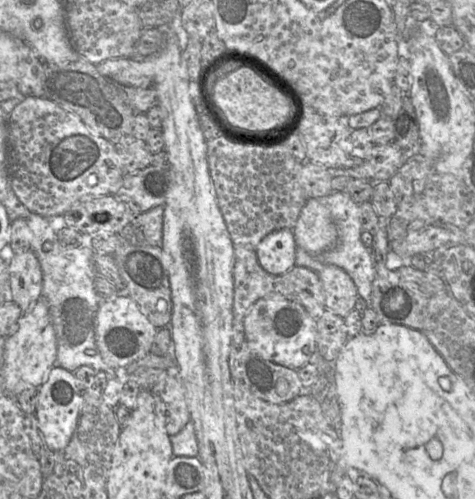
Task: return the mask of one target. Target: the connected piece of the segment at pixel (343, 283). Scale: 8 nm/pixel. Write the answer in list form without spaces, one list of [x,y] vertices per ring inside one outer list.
[[[331,264],[325,265],[318,275],[325,293],[326,309],[344,319],[355,310],[358,291],[353,280],[342,268]]]

